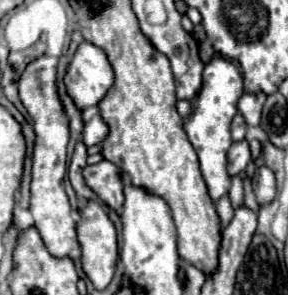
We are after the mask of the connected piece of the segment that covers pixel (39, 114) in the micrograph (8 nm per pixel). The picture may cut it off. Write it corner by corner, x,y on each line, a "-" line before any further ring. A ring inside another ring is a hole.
43,55
29,63
19,81
19,97
27,113
33,117
37,133
33,151
33,181
31,181
31,213
45,247
55,257
67,257
77,247
77,221
73,217
69,197
65,193
67,173
67,143
69,143
69,117
57,93
57,57

